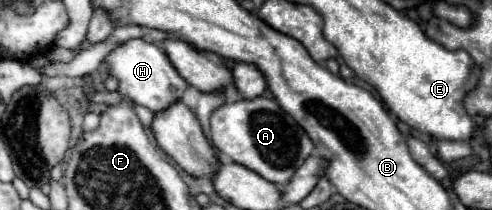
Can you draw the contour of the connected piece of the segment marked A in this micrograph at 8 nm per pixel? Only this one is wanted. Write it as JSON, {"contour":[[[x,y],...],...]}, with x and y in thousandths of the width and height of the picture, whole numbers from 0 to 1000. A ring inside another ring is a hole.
{"contour":[[[549,462],[484,471],[443,510],[427,557],[427,662],[455,748],[512,805],[561,881],[589,871],[602,805],[638,719],[638,681],[622,624],[614,624],[614,605]]]}

